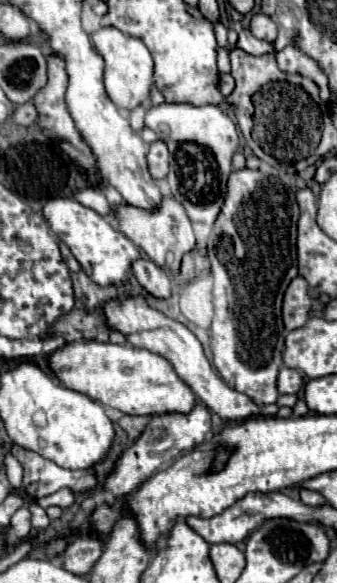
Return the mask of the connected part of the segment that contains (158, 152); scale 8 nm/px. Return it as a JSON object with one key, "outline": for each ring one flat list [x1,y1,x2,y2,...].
{"outline":[[154,141,150,143,146,161,148,161,148,171,154,179,164,179,168,175,168,147,164,141]]}

